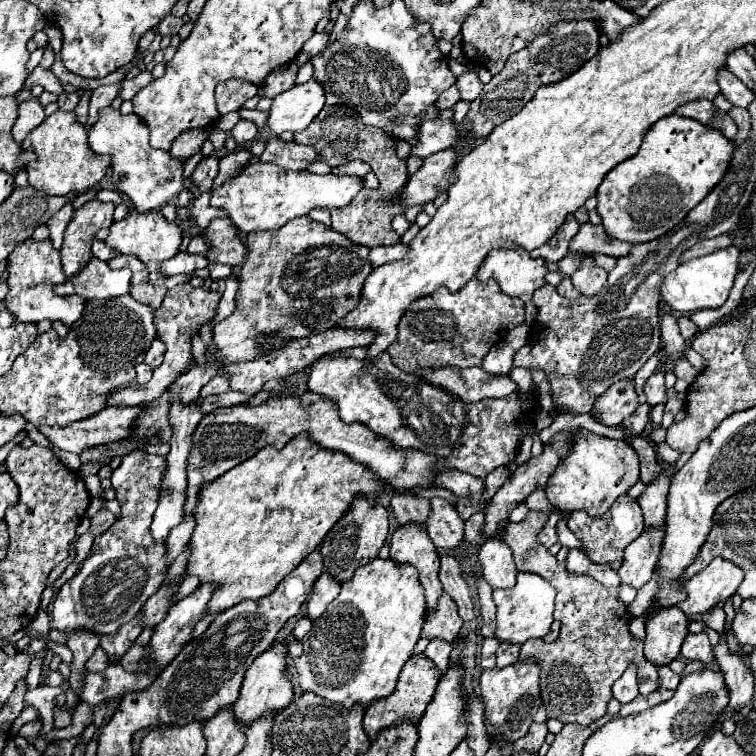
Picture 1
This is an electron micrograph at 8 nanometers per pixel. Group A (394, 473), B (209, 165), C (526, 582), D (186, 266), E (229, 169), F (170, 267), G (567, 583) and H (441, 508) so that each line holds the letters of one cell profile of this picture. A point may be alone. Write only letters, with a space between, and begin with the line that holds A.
A
B
C
D F
E
G
H

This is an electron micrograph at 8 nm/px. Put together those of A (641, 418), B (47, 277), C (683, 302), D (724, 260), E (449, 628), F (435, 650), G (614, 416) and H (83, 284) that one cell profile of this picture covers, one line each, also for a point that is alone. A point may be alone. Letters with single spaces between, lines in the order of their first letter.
A
B
C D
E
F
G
H

